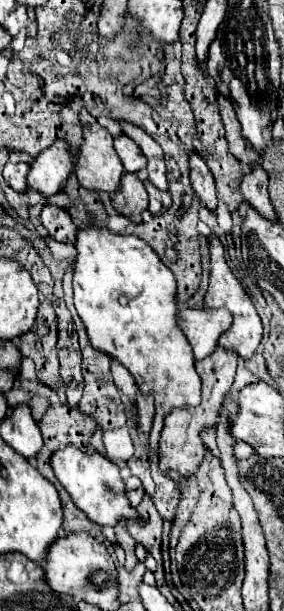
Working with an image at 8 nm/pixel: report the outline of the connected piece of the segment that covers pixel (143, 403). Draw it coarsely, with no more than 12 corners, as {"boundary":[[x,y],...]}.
{"boundary":[[138,392],[138,428],[148,434],[152,430],[154,402]]}

